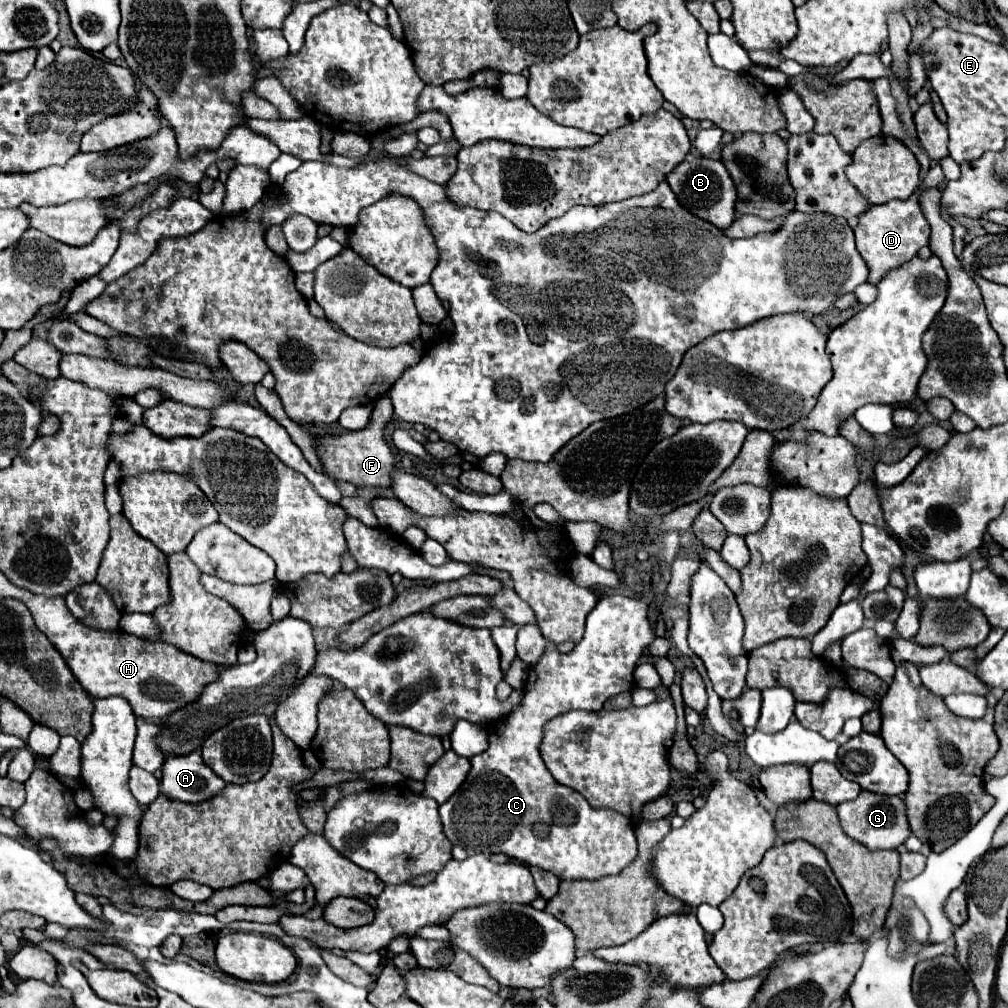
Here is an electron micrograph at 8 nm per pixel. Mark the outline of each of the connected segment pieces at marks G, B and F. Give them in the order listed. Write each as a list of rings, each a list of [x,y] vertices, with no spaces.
[[[861,791],[855,799],[839,803],[837,813],[839,813],[843,831],[851,839],[865,845],[867,849],[897,849],[911,835],[907,815],[905,815],[905,803],[901,797],[895,797],[895,795],[887,797],[871,791]]]
[[[687,153],[687,157],[667,175],[667,183],[671,185],[679,203],[693,215],[713,223],[719,229],[727,229],[733,223],[737,191],[735,191],[733,179],[729,177],[727,169],[721,161],[709,159],[709,157],[703,157],[697,153]]]
[[[379,397],[373,403],[373,415],[369,421],[369,427],[353,431],[353,433],[339,433],[339,435],[325,435],[315,441],[315,451],[321,461],[323,471],[337,481],[353,483],[355,487],[367,487],[367,489],[389,489],[393,485],[393,469],[395,469],[395,457],[383,437],[385,425],[391,421],[393,409],[391,399]]]

